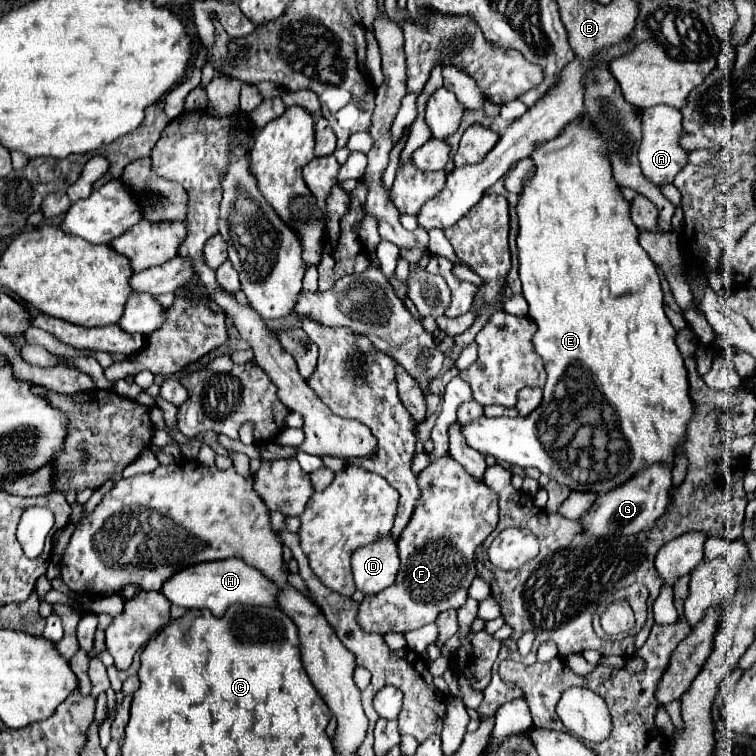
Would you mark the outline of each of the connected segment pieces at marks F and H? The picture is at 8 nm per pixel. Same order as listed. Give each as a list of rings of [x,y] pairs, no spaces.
[[[443,456],[433,466],[427,466],[425,470],[421,470],[417,476],[417,484],[419,484],[421,496],[415,504],[415,510],[411,514],[407,528],[401,532],[401,538],[397,540],[399,560],[401,560],[397,578],[385,590],[365,596],[365,600],[359,606],[359,624],[369,632],[387,634],[391,616],[393,616],[393,632],[395,632],[395,608],[397,608],[397,632],[417,630],[429,622],[435,622],[437,614],[441,614],[443,610],[461,608],[467,602],[467,590],[473,578],[477,576],[475,550],[495,530],[499,520],[497,496],[483,482],[469,478],[463,466],[455,462],[453,458]]]
[[[225,558],[213,562],[199,562],[189,568],[175,572],[159,590],[165,598],[169,598],[175,606],[183,608],[209,608],[215,616],[223,616],[223,612],[231,604],[249,604],[249,606],[275,606],[277,588],[259,574],[253,566],[245,564],[239,558]]]

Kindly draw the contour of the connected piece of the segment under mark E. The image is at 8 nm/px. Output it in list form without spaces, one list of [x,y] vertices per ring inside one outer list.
[[[587,116],[569,122],[557,138],[539,144],[531,152],[531,160],[535,162],[535,172],[529,180],[523,182],[523,190],[517,202],[517,218],[519,218],[519,236],[517,236],[517,250],[519,250],[519,276],[523,284],[523,296],[529,304],[529,316],[539,326],[537,334],[533,336],[535,350],[541,354],[547,370],[547,384],[543,388],[543,402],[541,406],[529,414],[529,418],[479,418],[467,424],[461,424],[461,434],[465,436],[469,448],[491,454],[497,460],[519,468],[539,468],[549,478],[565,484],[571,490],[591,490],[591,492],[609,492],[613,486],[619,486],[627,478],[631,478],[637,470],[651,466],[653,462],[669,462],[673,464],[673,450],[685,442],[687,436],[687,422],[693,412],[693,404],[689,398],[689,384],[687,384],[687,370],[683,366],[683,358],[675,344],[675,328],[671,326],[669,318],[665,316],[665,300],[661,290],[661,280],[657,274],[655,264],[647,256],[647,252],[639,244],[639,228],[631,220],[631,202],[627,202],[621,194],[619,184],[613,178],[613,168],[609,162],[605,138],[593,128]]]

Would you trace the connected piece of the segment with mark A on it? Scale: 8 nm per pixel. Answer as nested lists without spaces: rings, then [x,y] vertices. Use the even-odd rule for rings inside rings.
[[[655,106],[643,112],[641,118],[641,128],[643,128],[643,140],[639,146],[639,166],[643,176],[653,182],[655,186],[663,184],[673,184],[675,176],[685,168],[689,152],[681,148],[679,138],[683,136],[683,126],[681,126],[681,112],[673,110],[669,106]]]

